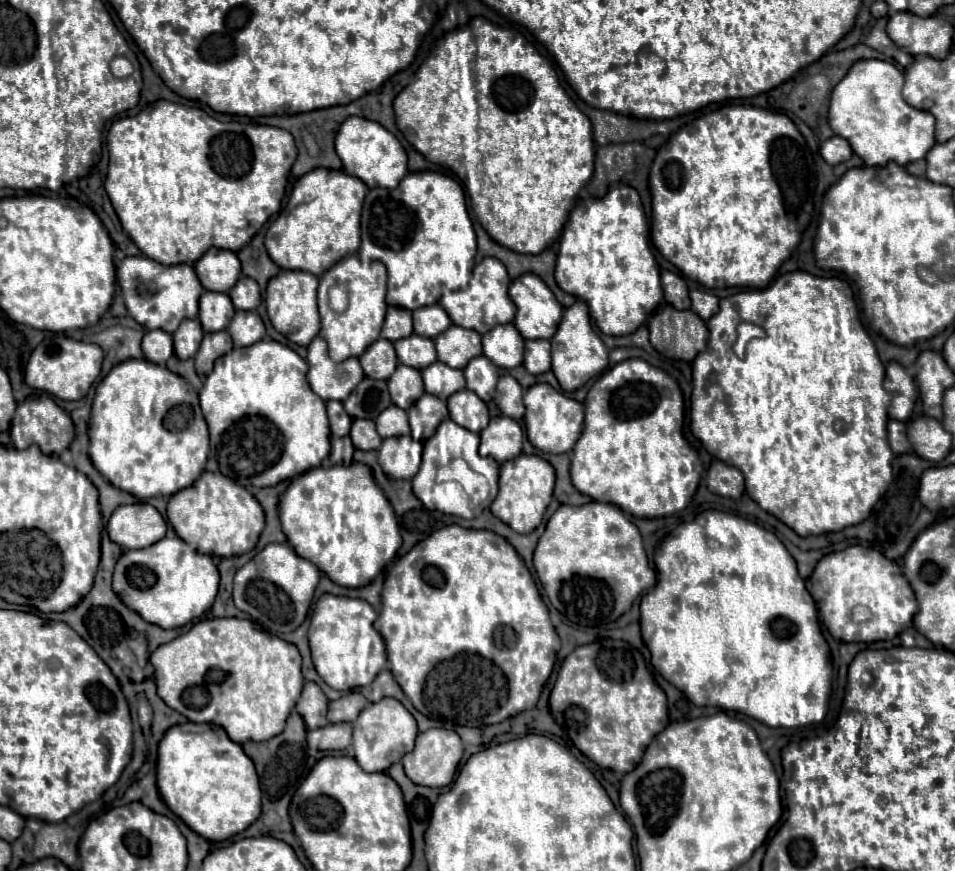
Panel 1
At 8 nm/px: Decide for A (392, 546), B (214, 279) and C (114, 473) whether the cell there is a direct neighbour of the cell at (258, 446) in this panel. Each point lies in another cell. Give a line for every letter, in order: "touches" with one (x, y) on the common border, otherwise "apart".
A: touches (307, 469)
B: apart
C: touches (206, 423)

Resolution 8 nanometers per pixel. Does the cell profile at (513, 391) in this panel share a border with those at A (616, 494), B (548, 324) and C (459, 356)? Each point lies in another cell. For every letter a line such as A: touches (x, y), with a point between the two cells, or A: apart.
A: apart
B: apart
C: apart

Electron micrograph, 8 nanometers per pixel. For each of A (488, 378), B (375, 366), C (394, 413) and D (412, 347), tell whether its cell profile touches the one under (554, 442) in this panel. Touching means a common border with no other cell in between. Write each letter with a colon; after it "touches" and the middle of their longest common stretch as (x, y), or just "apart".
A: apart
B: apart
C: apart
D: apart

